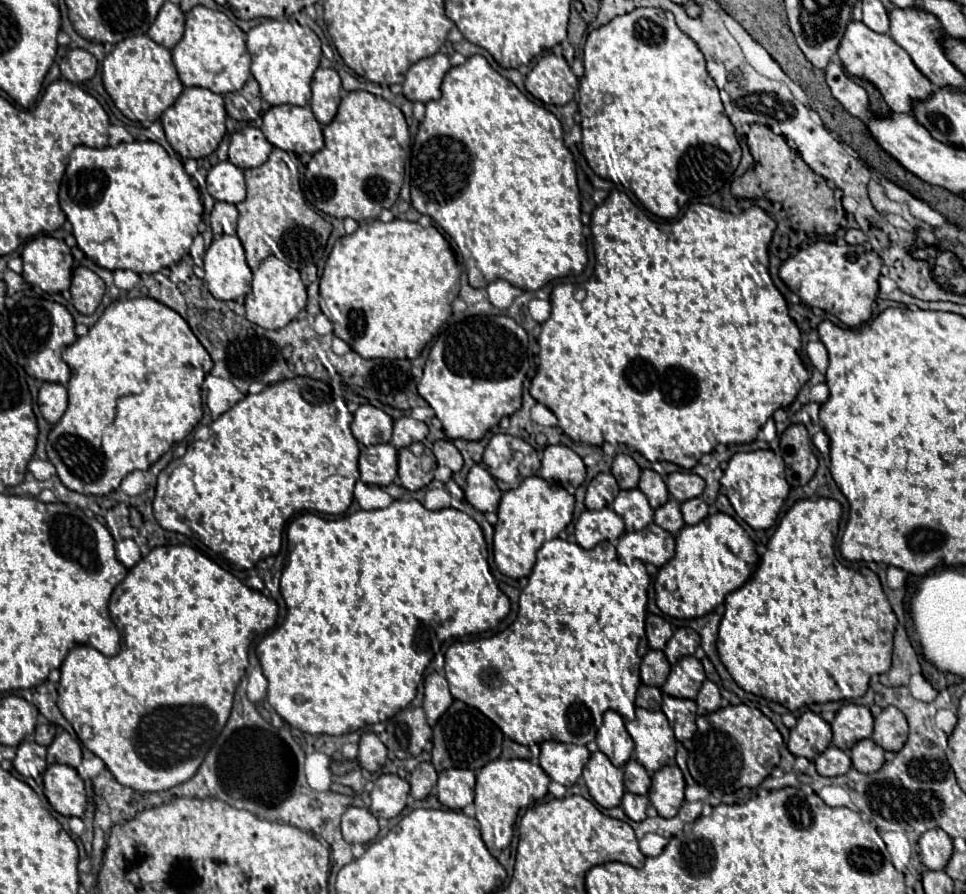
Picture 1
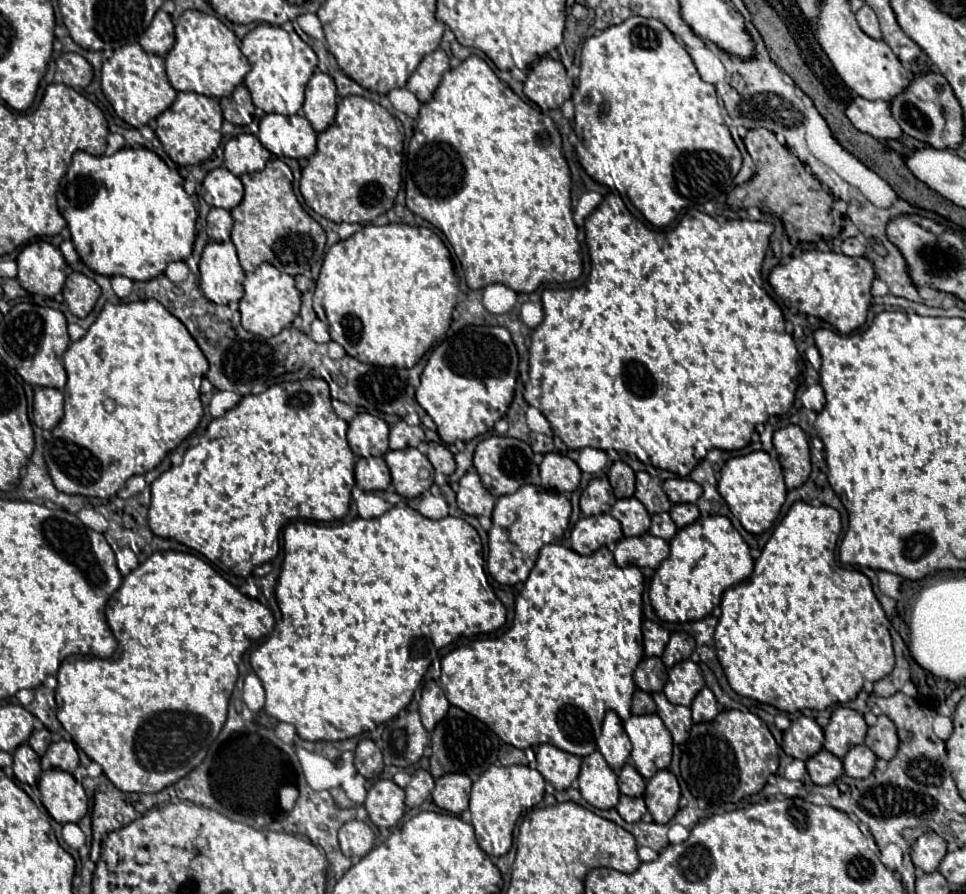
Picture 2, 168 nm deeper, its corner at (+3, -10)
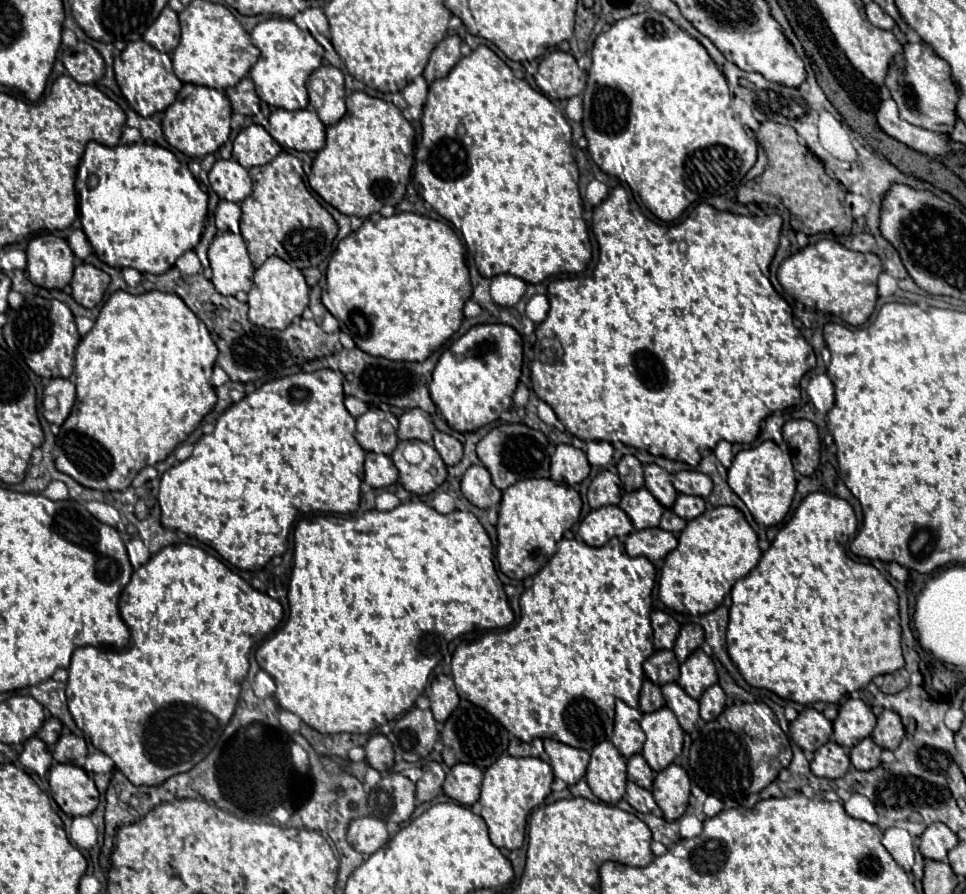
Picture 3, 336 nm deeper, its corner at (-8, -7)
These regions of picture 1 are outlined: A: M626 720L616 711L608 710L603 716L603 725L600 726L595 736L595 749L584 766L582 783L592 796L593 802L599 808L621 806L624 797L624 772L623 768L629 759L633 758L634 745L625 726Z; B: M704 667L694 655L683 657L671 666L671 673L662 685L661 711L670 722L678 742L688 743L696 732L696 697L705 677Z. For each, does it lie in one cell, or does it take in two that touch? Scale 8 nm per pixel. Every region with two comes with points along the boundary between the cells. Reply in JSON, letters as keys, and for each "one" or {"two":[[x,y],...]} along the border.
{"A":{"two":[[595,749],[598,749],[614,765],[622,768]]},"B":{"two":[[663,694],[679,697],[694,700]]}}

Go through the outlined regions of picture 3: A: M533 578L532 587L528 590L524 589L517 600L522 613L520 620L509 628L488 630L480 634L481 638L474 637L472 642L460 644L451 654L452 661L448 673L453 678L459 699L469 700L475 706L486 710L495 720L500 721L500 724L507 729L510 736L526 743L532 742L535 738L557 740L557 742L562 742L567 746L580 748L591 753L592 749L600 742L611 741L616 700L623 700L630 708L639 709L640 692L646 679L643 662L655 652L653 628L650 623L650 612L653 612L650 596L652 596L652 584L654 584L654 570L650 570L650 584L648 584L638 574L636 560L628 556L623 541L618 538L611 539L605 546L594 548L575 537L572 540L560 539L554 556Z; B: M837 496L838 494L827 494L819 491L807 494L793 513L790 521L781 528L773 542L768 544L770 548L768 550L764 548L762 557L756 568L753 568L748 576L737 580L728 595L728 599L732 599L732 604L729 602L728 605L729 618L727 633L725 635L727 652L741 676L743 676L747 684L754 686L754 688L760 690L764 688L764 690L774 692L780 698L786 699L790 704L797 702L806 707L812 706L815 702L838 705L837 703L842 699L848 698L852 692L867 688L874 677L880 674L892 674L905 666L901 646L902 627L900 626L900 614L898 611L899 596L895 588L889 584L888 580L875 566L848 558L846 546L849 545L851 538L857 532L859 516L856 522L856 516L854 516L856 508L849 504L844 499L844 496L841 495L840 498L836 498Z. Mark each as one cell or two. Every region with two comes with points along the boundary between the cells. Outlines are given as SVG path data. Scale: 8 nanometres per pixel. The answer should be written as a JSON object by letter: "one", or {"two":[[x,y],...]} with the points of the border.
{"A":"one","B":"one"}

